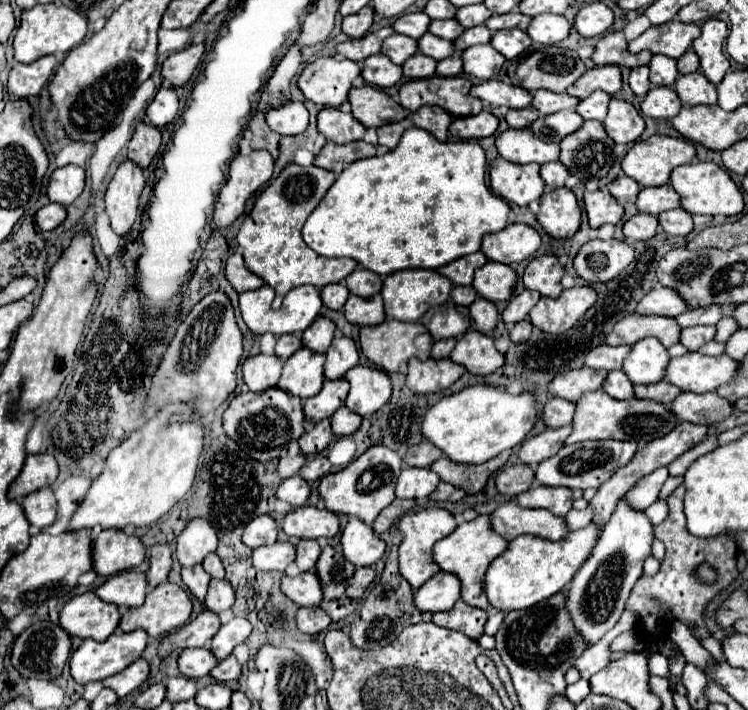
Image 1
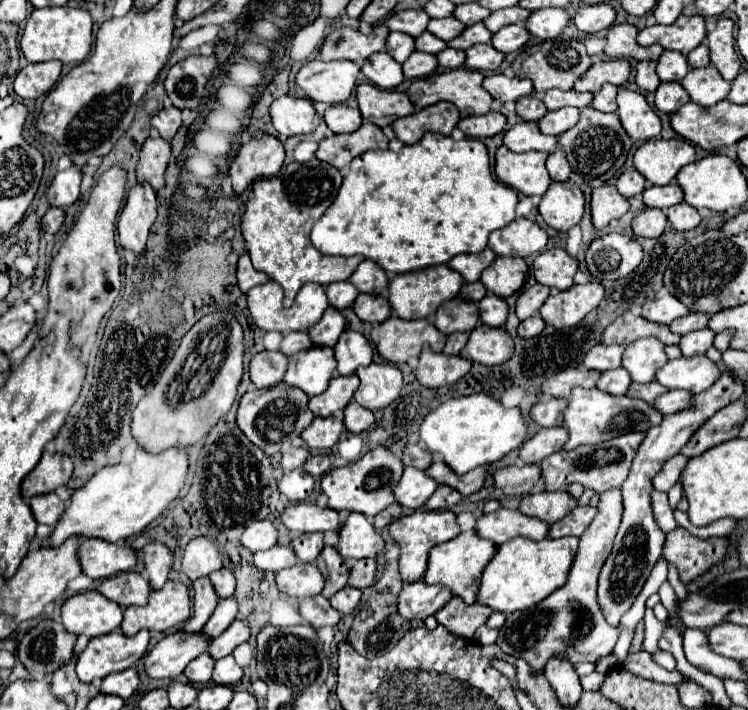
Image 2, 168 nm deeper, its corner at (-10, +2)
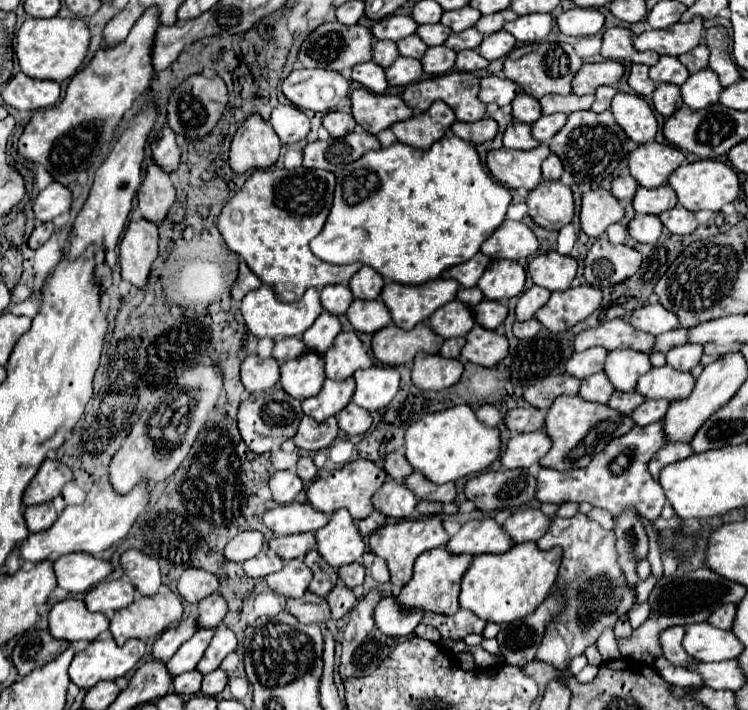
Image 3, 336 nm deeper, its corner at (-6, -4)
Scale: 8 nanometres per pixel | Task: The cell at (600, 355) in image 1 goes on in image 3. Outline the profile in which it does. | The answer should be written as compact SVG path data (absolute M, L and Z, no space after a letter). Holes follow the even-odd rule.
M590 347L582 353L574 353L570 357L570 363L566 363L566 371L576 379L586 379L592 373L598 373L604 369L606 351L602 347Z

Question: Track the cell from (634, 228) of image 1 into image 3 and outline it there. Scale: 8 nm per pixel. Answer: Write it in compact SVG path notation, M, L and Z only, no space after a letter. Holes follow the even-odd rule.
M636 215L628 225L628 235L638 243L654 243L662 233L662 223L656 215Z

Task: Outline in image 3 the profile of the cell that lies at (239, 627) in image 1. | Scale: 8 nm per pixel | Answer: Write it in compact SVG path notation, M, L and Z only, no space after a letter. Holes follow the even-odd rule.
M218 625L218 627L216 627L216 633L214 633L214 637L212 637L212 641L210 641L210 645L208 645L208 649L206 649L206 653L204 653L204 657L202 657L200 663L196 665L196 669L198 669L202 675L206 675L206 673L218 669L220 663L222 663L222 659L224 659L228 653L232 653L234 649L236 649L236 635L234 635L228 627Z

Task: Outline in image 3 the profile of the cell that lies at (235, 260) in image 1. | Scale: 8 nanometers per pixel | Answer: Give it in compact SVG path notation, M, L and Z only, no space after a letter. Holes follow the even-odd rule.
M242 261L242 263L240 263L240 275L238 275L236 283L232 285L232 299L238 303L238 301L244 299L244 295L246 295L248 291L258 289L260 285L262 285L262 281L260 281L260 279L248 269L248 265Z

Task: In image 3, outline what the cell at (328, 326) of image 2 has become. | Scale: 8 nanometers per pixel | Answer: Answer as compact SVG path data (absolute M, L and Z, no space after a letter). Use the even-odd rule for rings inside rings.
M322 313L312 323L312 327L308 331L304 331L302 341L306 343L308 351L318 351L320 355L324 355L332 347L338 333L340 333L338 317L330 315L330 313Z

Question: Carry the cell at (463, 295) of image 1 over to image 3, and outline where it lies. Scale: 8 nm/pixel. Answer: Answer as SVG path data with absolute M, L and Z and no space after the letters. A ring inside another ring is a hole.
M460 287L456 297L458 297L458 301L466 303L468 307L474 307L474 305L478 305L478 303L484 299L484 295L482 295L482 291L480 291L478 287L470 287L470 289L466 289L466 287Z

